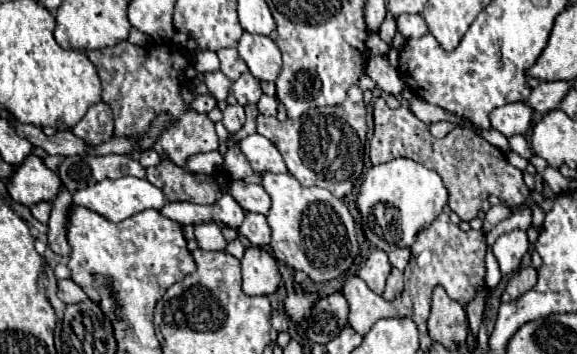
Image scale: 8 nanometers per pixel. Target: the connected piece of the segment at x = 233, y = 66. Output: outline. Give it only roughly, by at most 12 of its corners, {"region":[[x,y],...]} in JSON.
{"region":[[237,48],[217,52],[221,72],[233,82],[247,64],[237,54]]}

